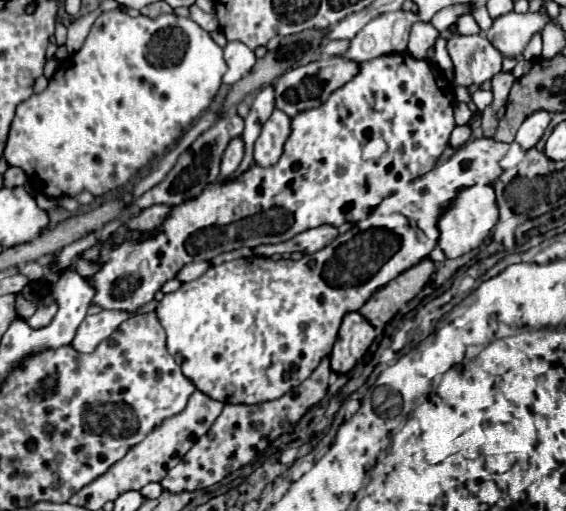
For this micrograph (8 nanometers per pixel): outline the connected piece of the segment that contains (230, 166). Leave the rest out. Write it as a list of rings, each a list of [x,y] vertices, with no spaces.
[[[234,137],[234,139],[228,143],[228,147],[226,147],[224,155],[222,155],[220,177],[228,177],[228,175],[232,175],[232,173],[238,169],[242,157],[244,157],[244,141],[242,141],[240,137]]]

